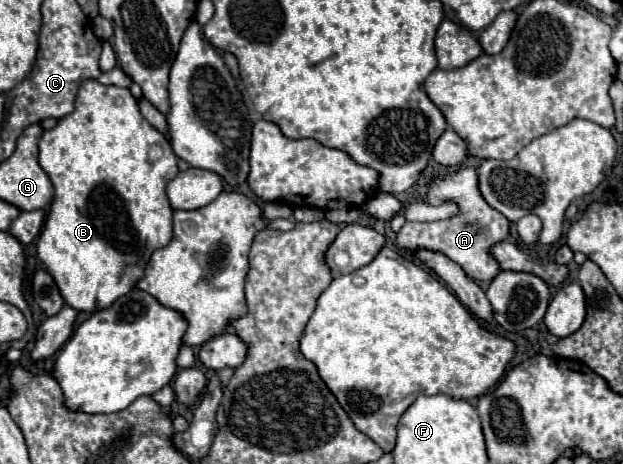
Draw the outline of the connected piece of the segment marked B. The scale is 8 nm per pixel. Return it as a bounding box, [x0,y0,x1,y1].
[38,80,178,312]

